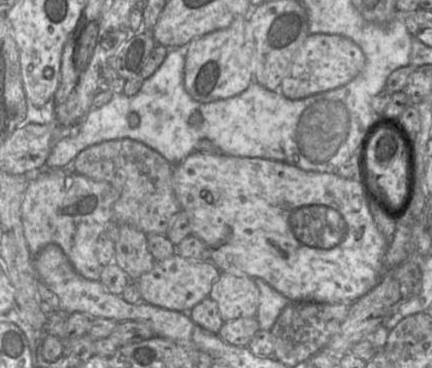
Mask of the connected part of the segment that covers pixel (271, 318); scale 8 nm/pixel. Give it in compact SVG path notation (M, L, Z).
M260 278L253 279L260 292L255 318L259 323L260 330L271 330L277 317L285 306L291 303L291 300L276 291L264 280Z

